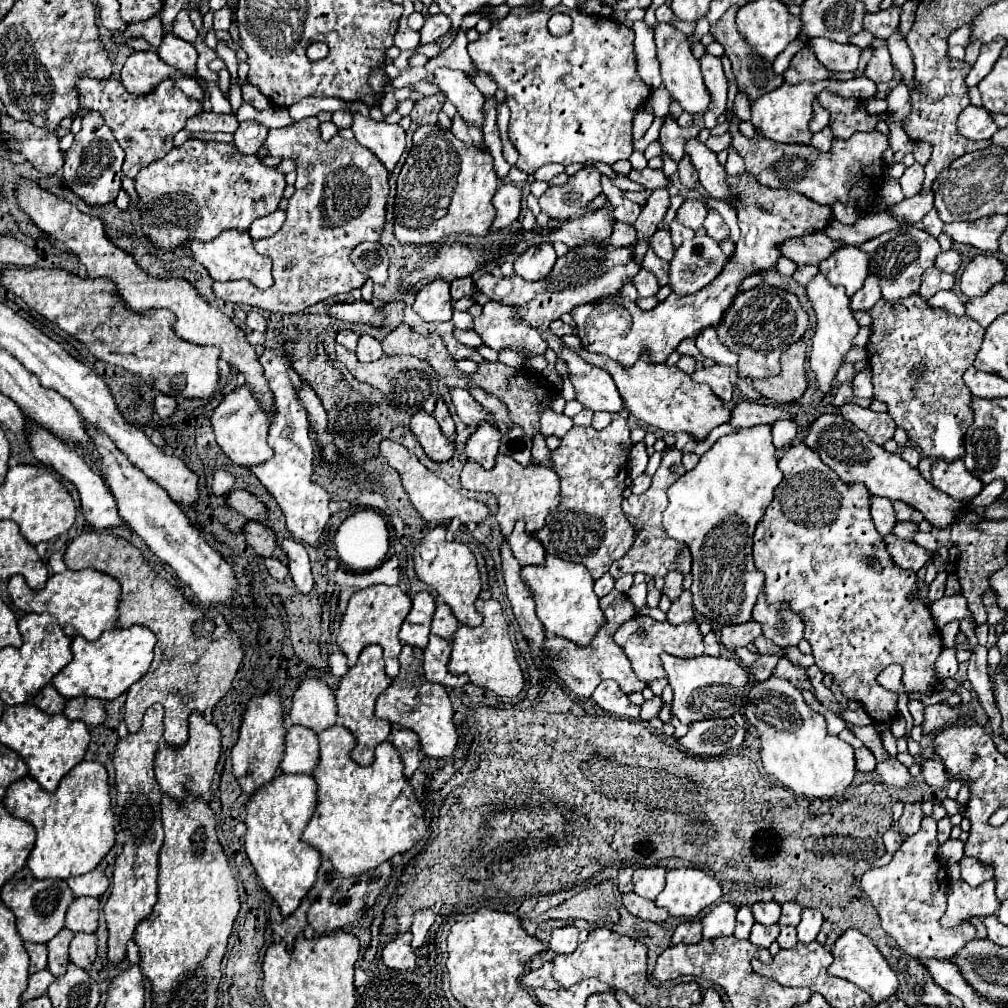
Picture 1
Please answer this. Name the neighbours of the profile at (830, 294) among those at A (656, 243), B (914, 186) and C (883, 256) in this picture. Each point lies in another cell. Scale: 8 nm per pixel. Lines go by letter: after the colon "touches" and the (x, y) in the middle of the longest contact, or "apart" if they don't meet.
A: apart
B: apart
C: apart

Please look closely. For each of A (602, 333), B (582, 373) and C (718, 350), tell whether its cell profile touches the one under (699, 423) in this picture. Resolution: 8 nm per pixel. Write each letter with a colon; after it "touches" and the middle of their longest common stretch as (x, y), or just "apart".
A: touches (636, 362)
B: touches (612, 381)
C: apart

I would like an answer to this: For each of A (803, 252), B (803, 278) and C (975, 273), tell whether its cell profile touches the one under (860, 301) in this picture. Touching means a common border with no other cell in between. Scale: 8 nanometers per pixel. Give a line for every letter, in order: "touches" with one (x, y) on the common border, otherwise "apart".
A: apart
B: apart
C: apart

